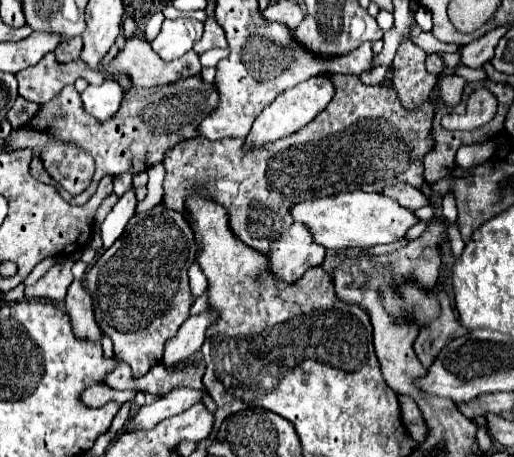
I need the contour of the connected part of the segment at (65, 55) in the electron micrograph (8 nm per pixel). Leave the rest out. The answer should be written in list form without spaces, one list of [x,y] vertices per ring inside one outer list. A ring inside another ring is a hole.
[[[75,36],[75,38],[71,38],[71,40],[63,40],[63,44],[61,44],[59,48],[55,48],[57,60],[59,60],[59,62],[77,60],[77,58],[81,56],[81,48],[83,48],[81,36]]]

